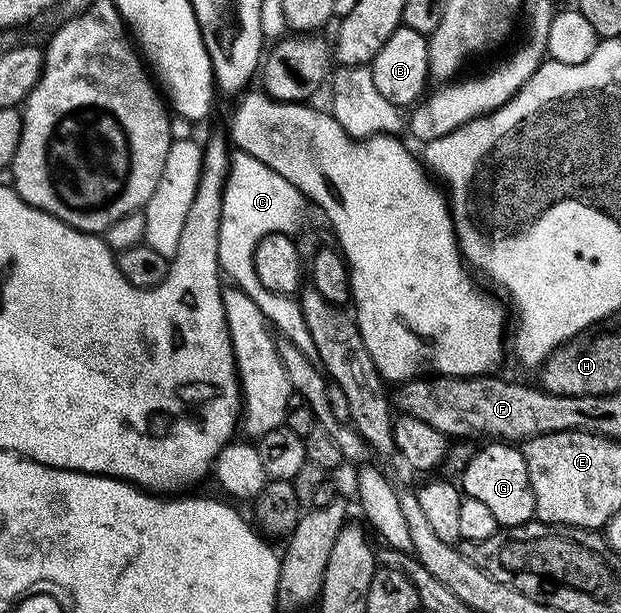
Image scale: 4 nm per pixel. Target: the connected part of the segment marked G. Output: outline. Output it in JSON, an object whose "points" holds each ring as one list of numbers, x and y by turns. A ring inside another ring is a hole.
{"points":[[488,442,484,449,473,451,472,457,462,469,464,496,478,498,478,502,490,509,497,525,513,528,526,524,536,515,534,494,530,486,530,474,526,470,523,451,512,442]]}

